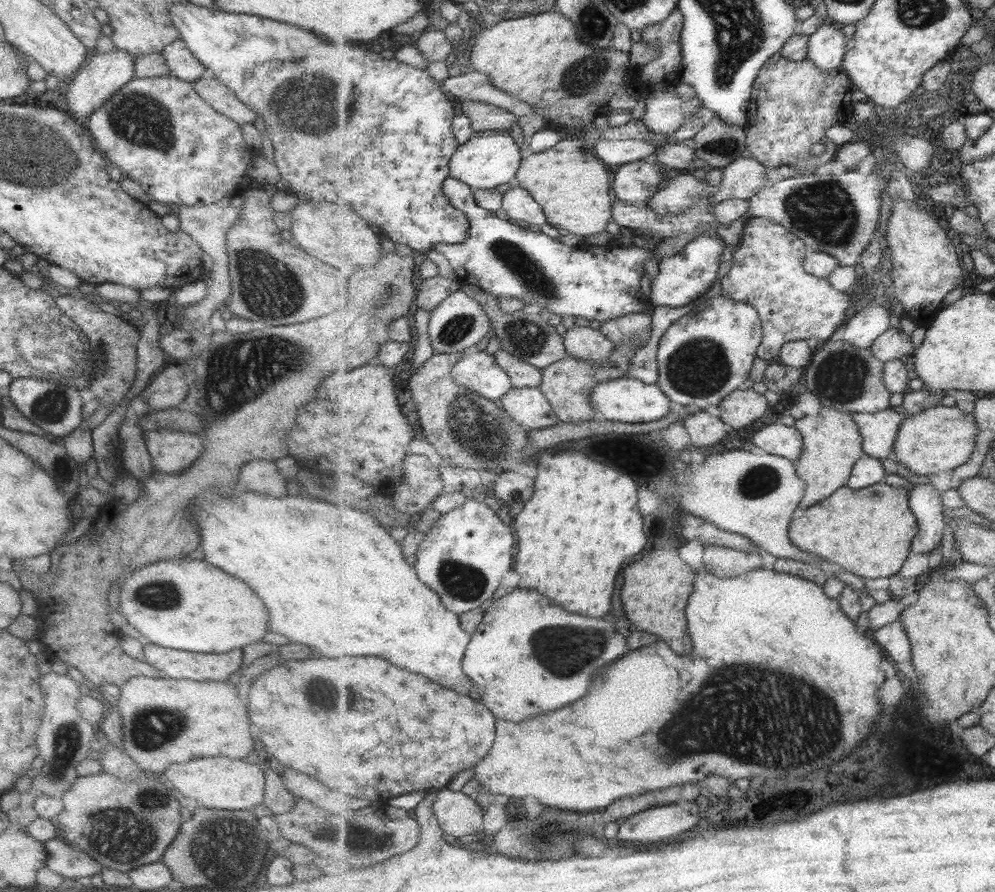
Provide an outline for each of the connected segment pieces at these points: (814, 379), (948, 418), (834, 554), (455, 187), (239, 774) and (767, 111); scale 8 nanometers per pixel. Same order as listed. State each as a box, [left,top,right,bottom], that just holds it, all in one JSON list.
[[806,339,891,414],[893,404,979,476],[790,482,919,579],[434,176,652,322],[159,756,264,811],[746,56,853,174]]

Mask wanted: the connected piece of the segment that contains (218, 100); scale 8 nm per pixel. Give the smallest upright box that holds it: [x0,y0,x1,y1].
[193,78,256,125]

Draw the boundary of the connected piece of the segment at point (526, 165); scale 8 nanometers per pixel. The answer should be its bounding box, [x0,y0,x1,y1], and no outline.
[516,138,613,238]

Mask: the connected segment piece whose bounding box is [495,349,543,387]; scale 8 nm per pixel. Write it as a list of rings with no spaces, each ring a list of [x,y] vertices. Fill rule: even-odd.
[[[499,350],[495,353],[497,364],[501,366],[509,376],[515,387],[540,387],[543,382],[542,370],[523,362],[510,352]]]

